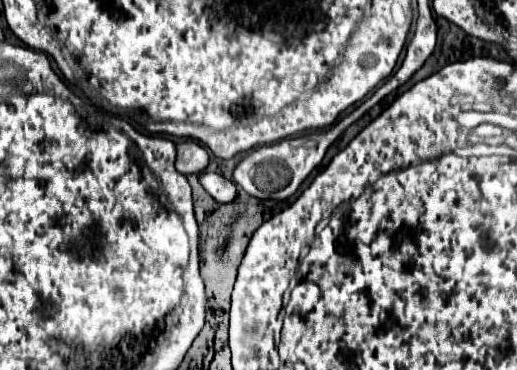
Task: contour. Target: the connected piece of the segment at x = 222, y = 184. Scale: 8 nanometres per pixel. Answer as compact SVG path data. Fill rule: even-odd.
M200 173L200 183L218 203L232 203L236 199L236 185L218 173Z

